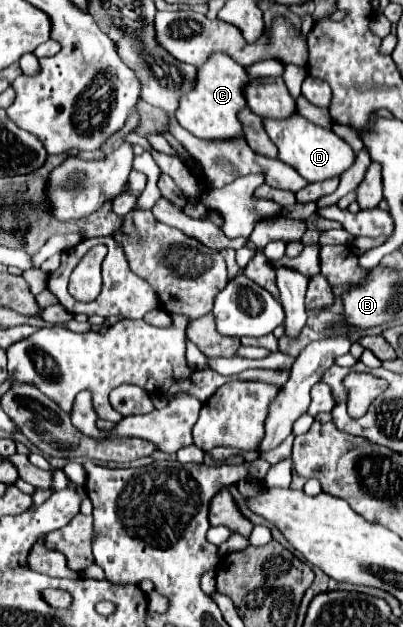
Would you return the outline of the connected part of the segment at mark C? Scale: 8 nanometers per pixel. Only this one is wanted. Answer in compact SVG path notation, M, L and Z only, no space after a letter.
M211 53L205 65L197 69L197 85L179 101L175 117L181 127L201 139L233 139L243 137L237 113L245 107L243 87L249 81L247 71L225 53Z

